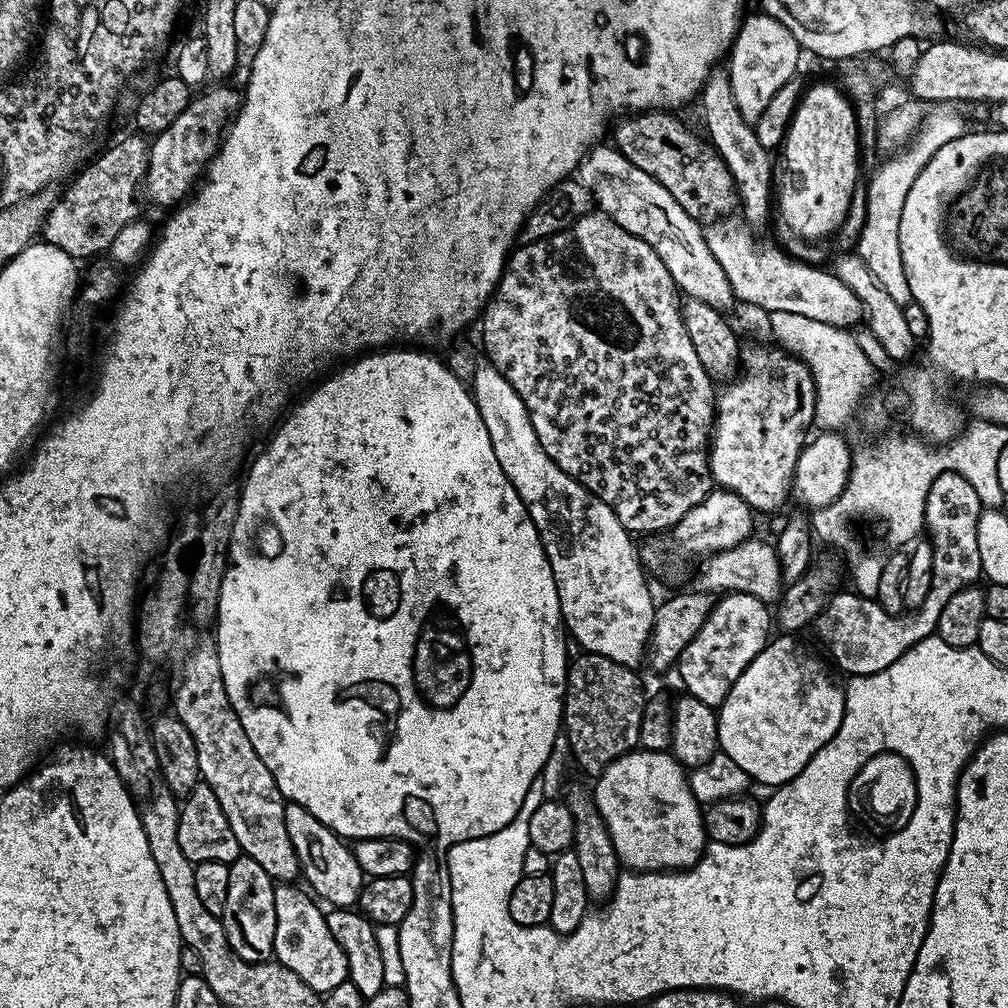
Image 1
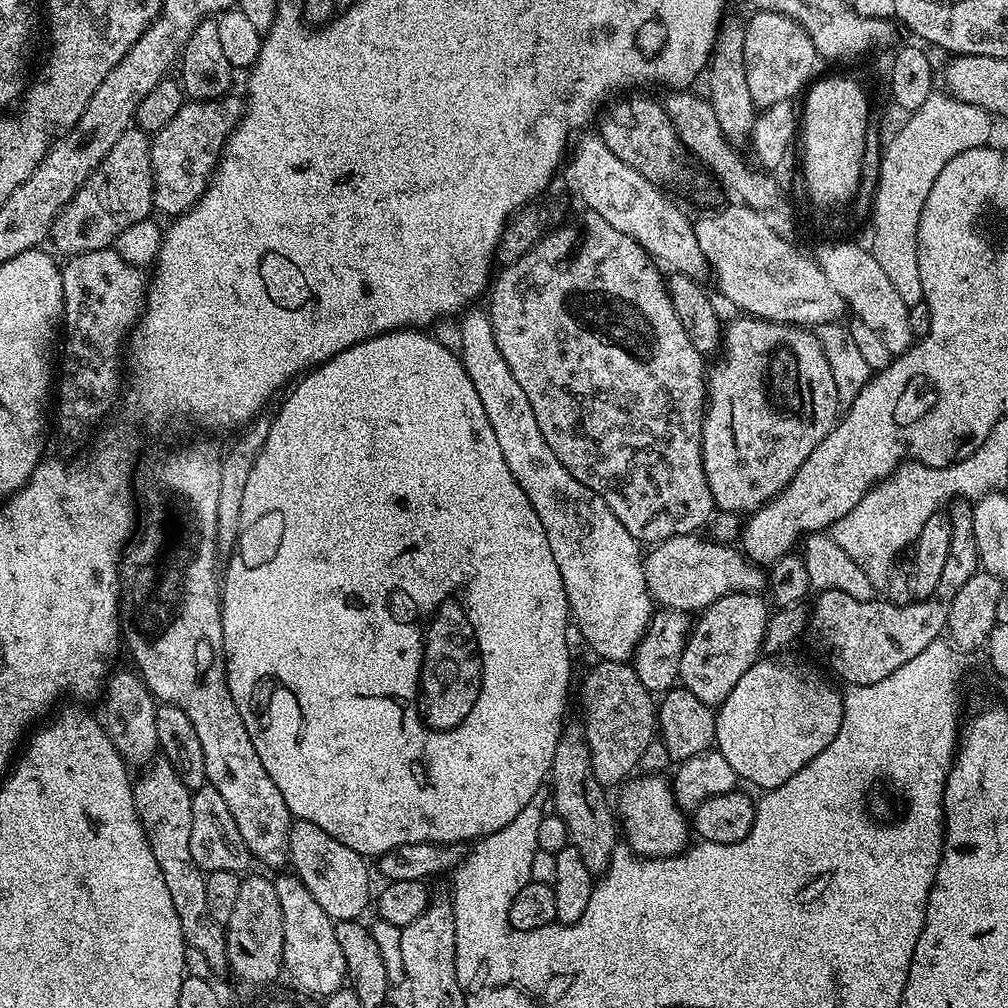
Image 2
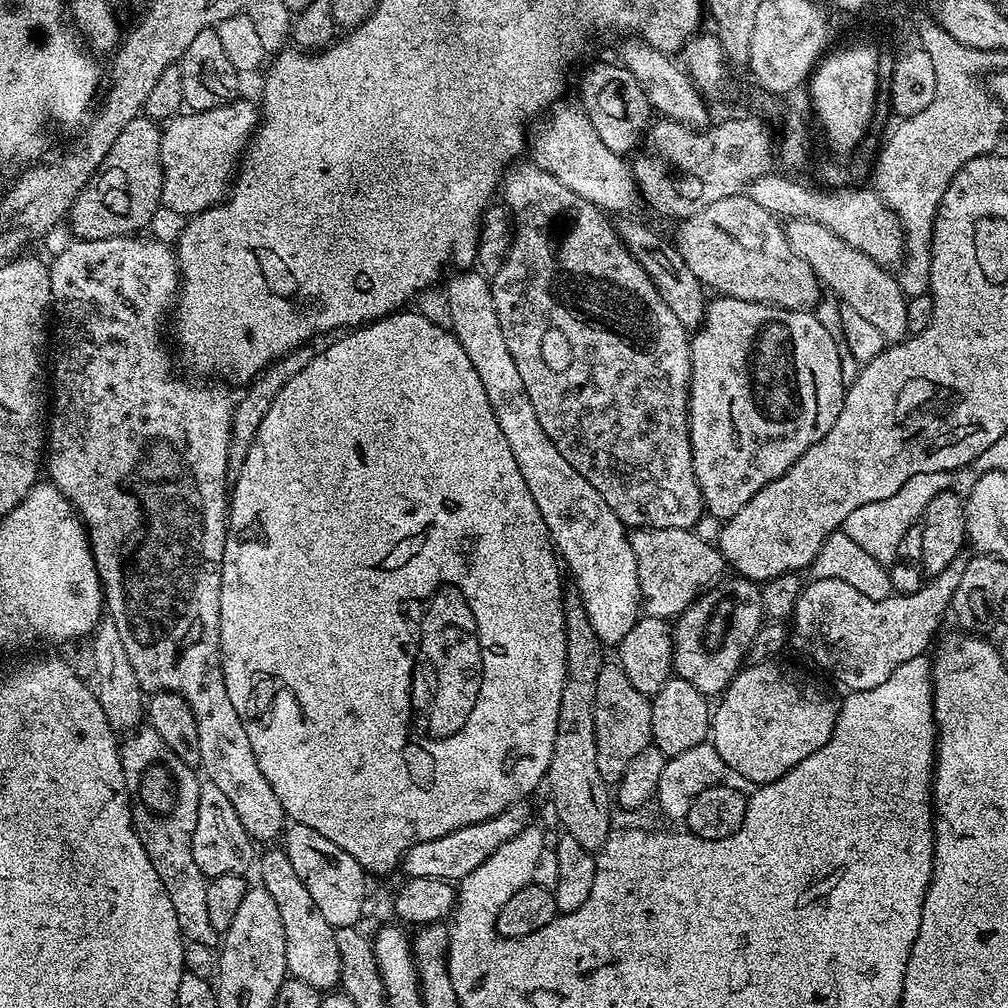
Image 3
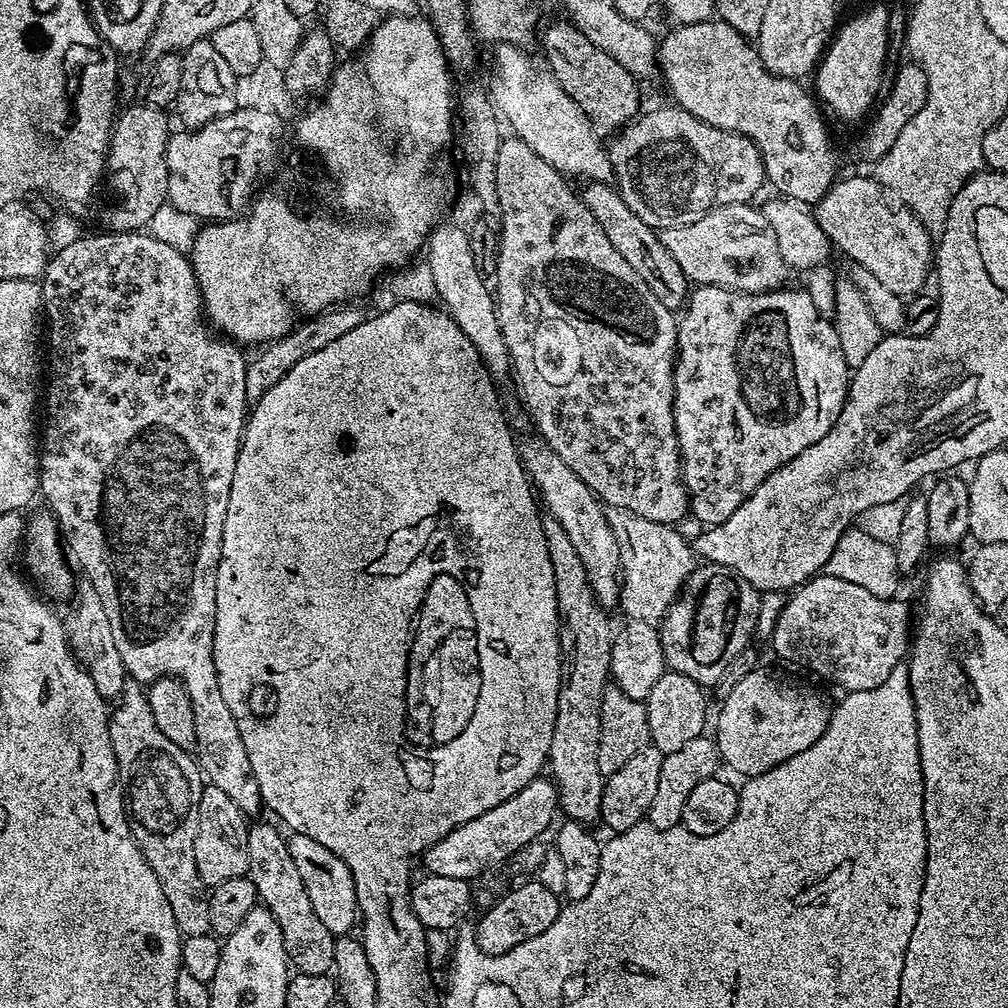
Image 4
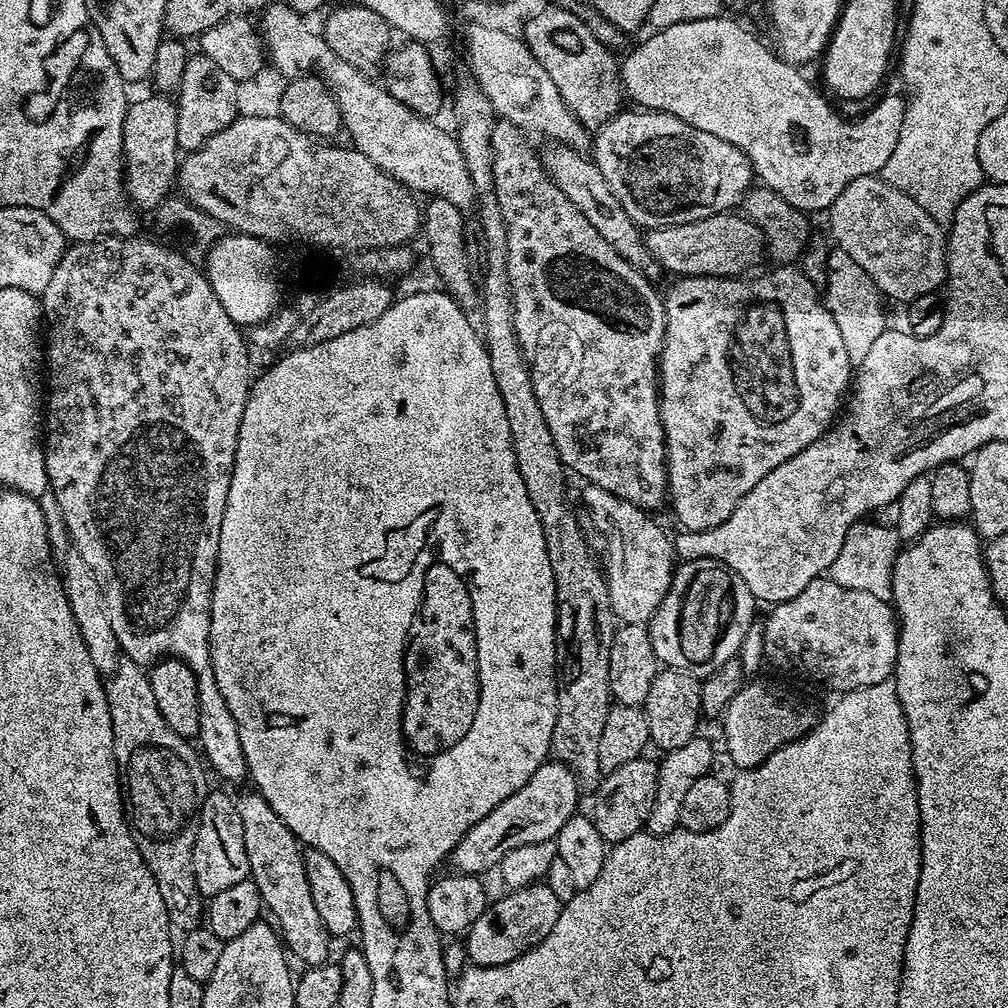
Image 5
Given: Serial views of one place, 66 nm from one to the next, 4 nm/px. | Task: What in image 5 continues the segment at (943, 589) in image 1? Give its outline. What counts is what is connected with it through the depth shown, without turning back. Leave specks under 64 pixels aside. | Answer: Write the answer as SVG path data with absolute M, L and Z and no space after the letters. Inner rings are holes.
M827 578L812 580L802 594L775 605L771 609L764 626L764 657L776 668L784 668L789 664L792 668L800 668L804 676L809 676L816 684L825 684L833 688L836 694L852 692L862 686L874 686L878 682L889 679L896 667L896 638L898 620L893 609L882 606L882 601L874 598L874 594L866 594L866 590L850 590L838 586L838 582Z

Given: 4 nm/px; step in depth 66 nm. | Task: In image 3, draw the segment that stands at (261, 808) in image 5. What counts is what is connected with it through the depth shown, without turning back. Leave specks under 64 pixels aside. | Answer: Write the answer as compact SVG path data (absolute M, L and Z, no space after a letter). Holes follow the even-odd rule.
M272 846L264 857L259 857L259 883L274 898L278 906L278 914L282 914L282 930L284 931L284 945L286 946L286 966L291 979L306 982L321 990L332 990L340 983L340 959L338 958L338 942L336 929L322 918L322 910L310 898L310 890L298 878L294 866L283 847Z

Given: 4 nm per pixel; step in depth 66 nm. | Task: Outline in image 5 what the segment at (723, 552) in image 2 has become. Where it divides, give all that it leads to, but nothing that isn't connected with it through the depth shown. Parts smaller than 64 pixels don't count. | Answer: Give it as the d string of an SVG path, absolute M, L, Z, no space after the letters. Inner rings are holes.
M585 483L583 487L584 508L588 511L593 526L604 535L604 540L608 543L608 549L604 552L604 560L602 556L602 571L612 613L615 614L620 624L647 625L653 614L656 613L662 598L667 594L668 588L672 585L674 565L678 560L676 553L672 551L669 533L664 533L648 517L651 515L645 509L639 508L637 504L610 494L610 490L602 490L602 486Z

